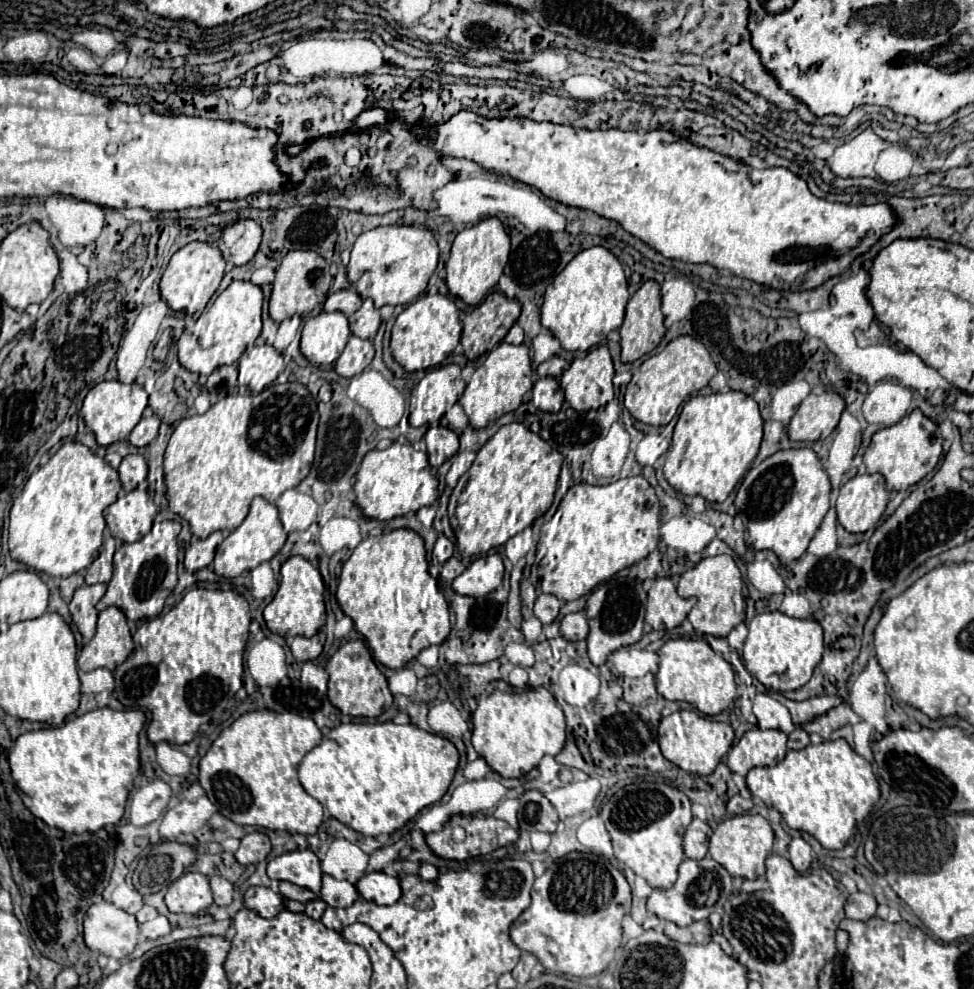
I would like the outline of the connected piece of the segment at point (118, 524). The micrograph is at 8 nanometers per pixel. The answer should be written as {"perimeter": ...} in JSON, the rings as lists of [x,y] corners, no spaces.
{"perimeter":[[[136,489],[124,497],[118,497],[118,501],[106,509],[104,517],[114,539],[122,543],[134,543],[150,531],[156,513],[158,507],[148,491]]]}

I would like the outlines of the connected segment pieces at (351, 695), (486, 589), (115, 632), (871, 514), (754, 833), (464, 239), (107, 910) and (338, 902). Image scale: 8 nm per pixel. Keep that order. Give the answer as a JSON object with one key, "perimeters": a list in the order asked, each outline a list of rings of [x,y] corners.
{"perimeters":[[[[348,641],[342,645],[326,663],[328,679],[328,699],[344,715],[352,717],[378,717],[392,707],[392,695],[388,691],[386,677],[376,667],[364,641]]],[[[490,553],[486,557],[476,559],[462,575],[452,581],[452,589],[458,595],[468,597],[484,597],[494,591],[504,577],[502,557],[498,553]]],[[[108,607],[98,615],[98,631],[78,655],[78,667],[92,671],[98,667],[114,671],[132,653],[134,643],[124,613],[118,607]]],[[[856,475],[840,487],[836,499],[838,523],[848,533],[864,533],[880,521],[888,503],[888,491],[884,477],[874,475]]],[[[736,815],[718,823],[708,841],[708,853],[732,877],[756,879],[764,875],[764,861],[772,851],[772,843],[774,843],[774,831],[762,815]]],[[[486,217],[480,223],[462,229],[452,245],[450,259],[446,263],[448,291],[460,297],[468,305],[478,305],[484,295],[496,287],[510,255],[510,237],[504,231],[498,217]]],[[[94,903],[84,917],[86,945],[106,957],[124,959],[134,951],[138,939],[138,921],[134,915],[112,903]]],[[[322,875],[320,899],[328,907],[350,907],[358,899],[358,891],[348,881],[338,881],[338,879],[332,879],[330,875]]]]}

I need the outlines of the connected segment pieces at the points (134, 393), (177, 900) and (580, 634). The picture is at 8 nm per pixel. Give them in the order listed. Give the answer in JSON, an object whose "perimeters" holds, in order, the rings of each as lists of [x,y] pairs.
{"perimeters":[[[[102,381],[88,391],[82,405],[82,417],[86,427],[94,433],[96,443],[108,447],[116,441],[124,441],[130,435],[130,431],[140,421],[146,405],[148,405],[148,393],[138,383],[126,385],[120,381]]],[[[184,873],[166,893],[166,905],[172,913],[198,913],[212,903],[208,877],[202,873]]],[[[580,611],[580,613],[568,613],[564,619],[562,619],[562,625],[560,625],[560,635],[568,641],[580,641],[580,639],[586,639],[588,637],[588,619],[586,615]]]]}

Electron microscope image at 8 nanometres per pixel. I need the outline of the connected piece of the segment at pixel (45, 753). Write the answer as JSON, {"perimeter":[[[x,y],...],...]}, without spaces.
{"perimeter":[[[104,707],[74,717],[64,727],[20,735],[8,761],[26,807],[50,827],[66,833],[94,833],[110,823],[116,825],[124,815],[134,779],[140,775],[138,735],[144,721],[140,709],[114,711]]]}

